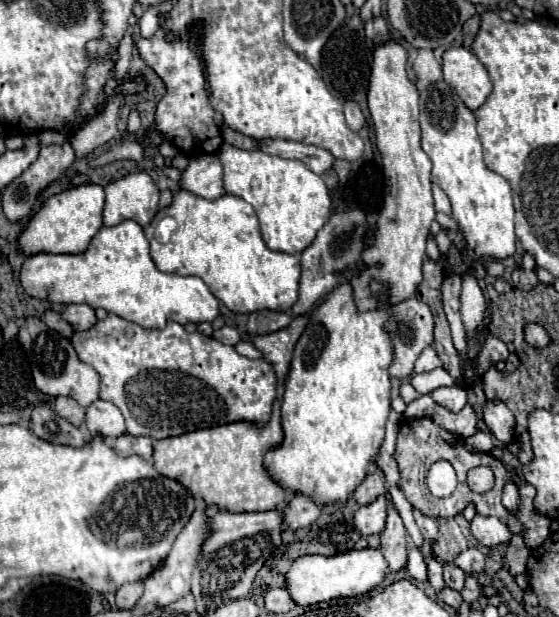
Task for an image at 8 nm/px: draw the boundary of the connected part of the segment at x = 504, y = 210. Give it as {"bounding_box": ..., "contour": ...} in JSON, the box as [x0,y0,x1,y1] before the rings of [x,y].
{"bounding_box":[420,81,516,259],"contour":[[[440,81],[430,85],[420,93],[420,129],[422,129],[422,149],[432,161],[432,183],[438,183],[442,191],[448,195],[452,203],[452,217],[458,221],[462,235],[468,243],[468,251],[472,259],[492,257],[506,259],[516,251],[516,235],[514,235],[514,205],[512,205],[512,189],[504,177],[492,173],[482,161],[482,143],[476,133],[474,113],[460,101],[456,91]]]}

